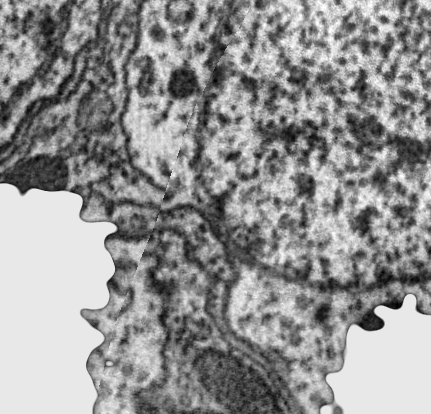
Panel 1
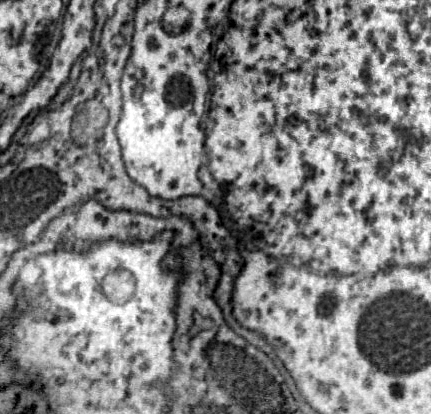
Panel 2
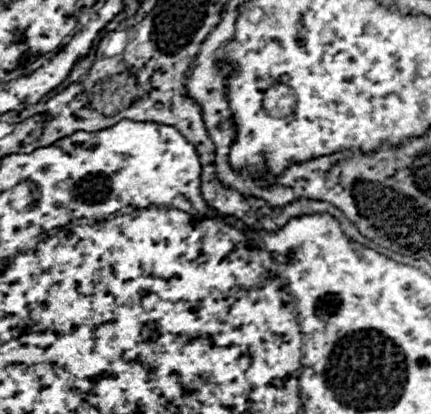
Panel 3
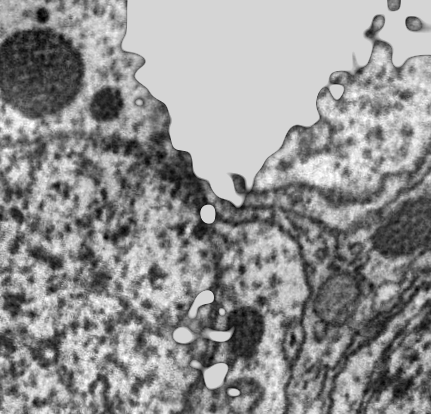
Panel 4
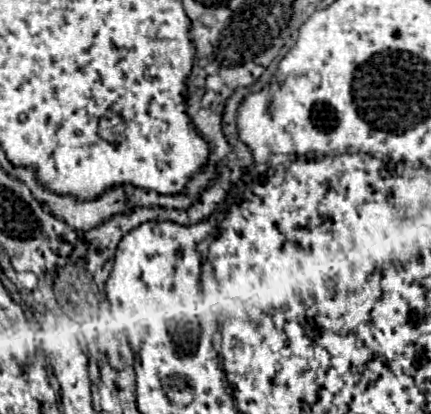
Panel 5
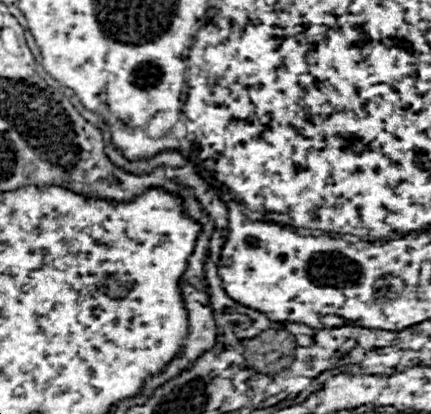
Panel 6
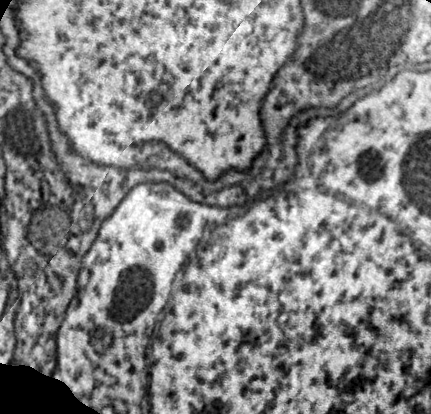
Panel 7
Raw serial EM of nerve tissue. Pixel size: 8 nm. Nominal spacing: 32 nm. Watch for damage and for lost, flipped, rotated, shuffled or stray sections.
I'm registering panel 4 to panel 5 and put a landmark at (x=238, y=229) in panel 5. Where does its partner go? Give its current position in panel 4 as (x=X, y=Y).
(x=182, y=224)

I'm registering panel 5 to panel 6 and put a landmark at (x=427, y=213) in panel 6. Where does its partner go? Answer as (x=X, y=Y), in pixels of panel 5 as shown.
(x=258, y=413)

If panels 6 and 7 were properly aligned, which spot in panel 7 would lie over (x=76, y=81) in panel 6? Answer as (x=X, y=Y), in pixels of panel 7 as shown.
(x=385, y=96)

